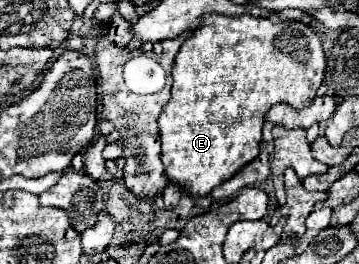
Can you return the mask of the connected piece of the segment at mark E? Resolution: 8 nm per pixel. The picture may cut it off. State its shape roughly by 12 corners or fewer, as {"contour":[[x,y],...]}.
{"contour":[[202,17],[158,117],[170,181],[208,195],[274,103],[324,77],[310,25]]}

